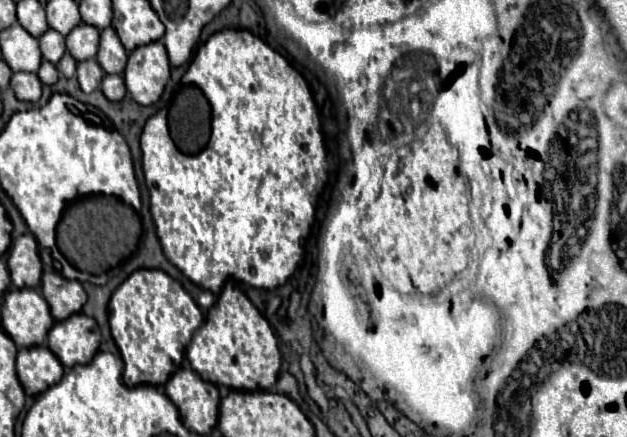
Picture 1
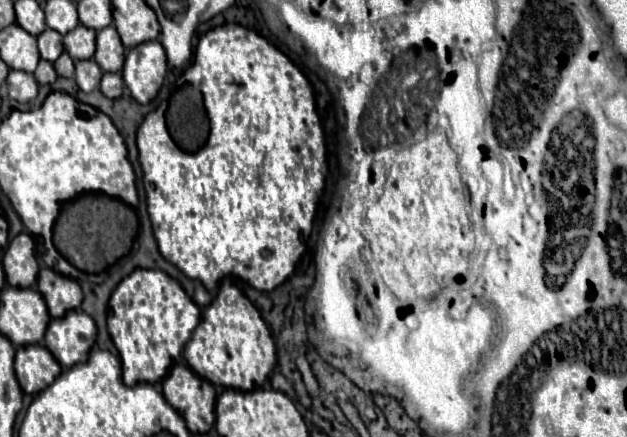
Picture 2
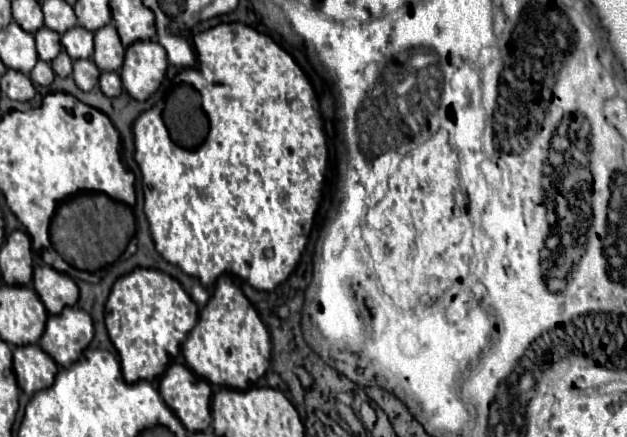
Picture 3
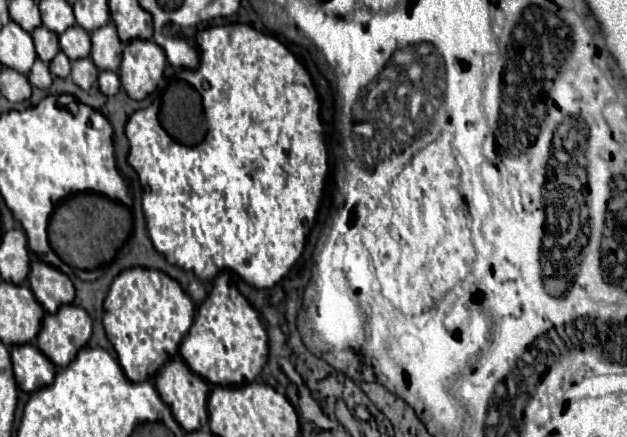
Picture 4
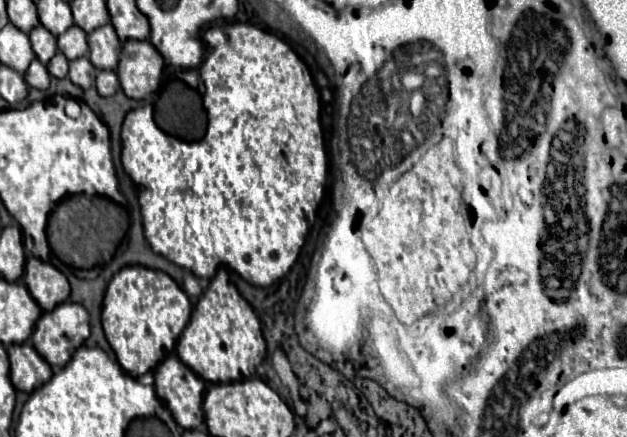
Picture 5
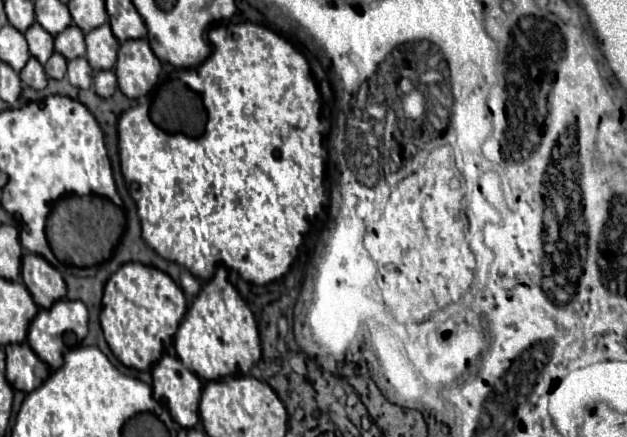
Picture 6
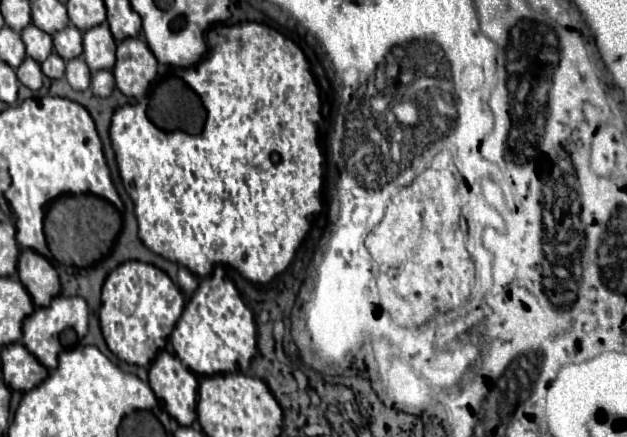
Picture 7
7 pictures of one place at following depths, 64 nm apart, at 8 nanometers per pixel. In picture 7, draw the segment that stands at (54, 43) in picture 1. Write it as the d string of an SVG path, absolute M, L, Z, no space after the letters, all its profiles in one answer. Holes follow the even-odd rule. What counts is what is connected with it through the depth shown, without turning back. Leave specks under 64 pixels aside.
M28 24L22 30L20 38L22 38L24 46L26 46L26 54L30 58L34 58L36 62L42 62L42 60L46 60L46 56L52 54L52 36L42 32L34 24Z

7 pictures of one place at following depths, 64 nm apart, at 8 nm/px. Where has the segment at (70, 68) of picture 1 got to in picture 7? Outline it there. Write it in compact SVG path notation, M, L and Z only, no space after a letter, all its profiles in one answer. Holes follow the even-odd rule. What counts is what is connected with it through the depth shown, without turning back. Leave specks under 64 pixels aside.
M52 52L40 66L42 66L42 72L44 72L48 78L52 78L52 80L64 76L64 68L66 68L64 60L62 60L56 52Z

